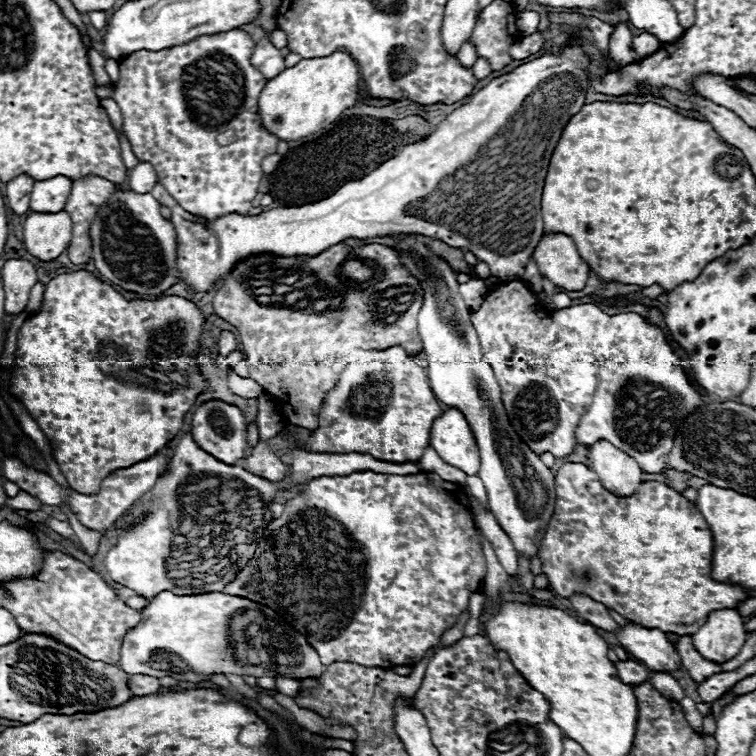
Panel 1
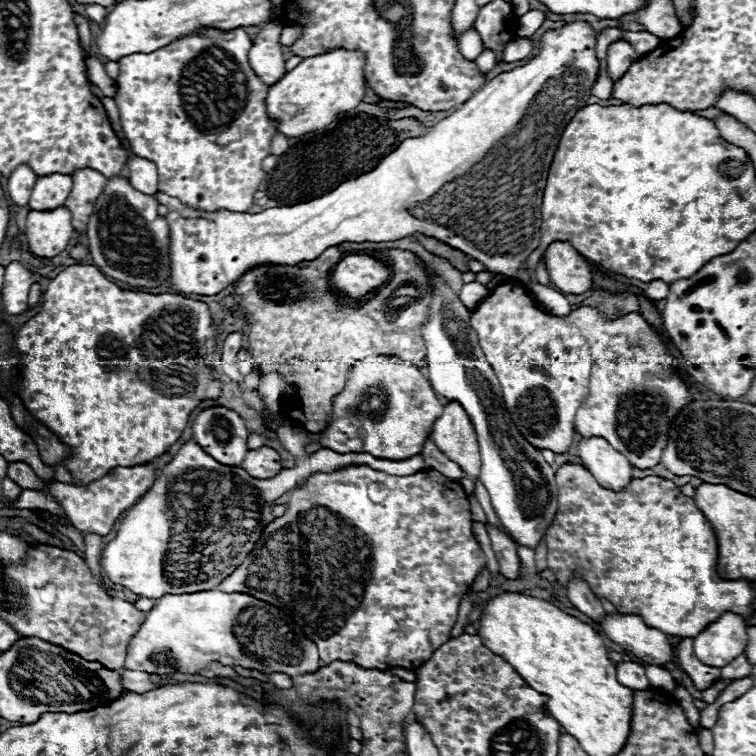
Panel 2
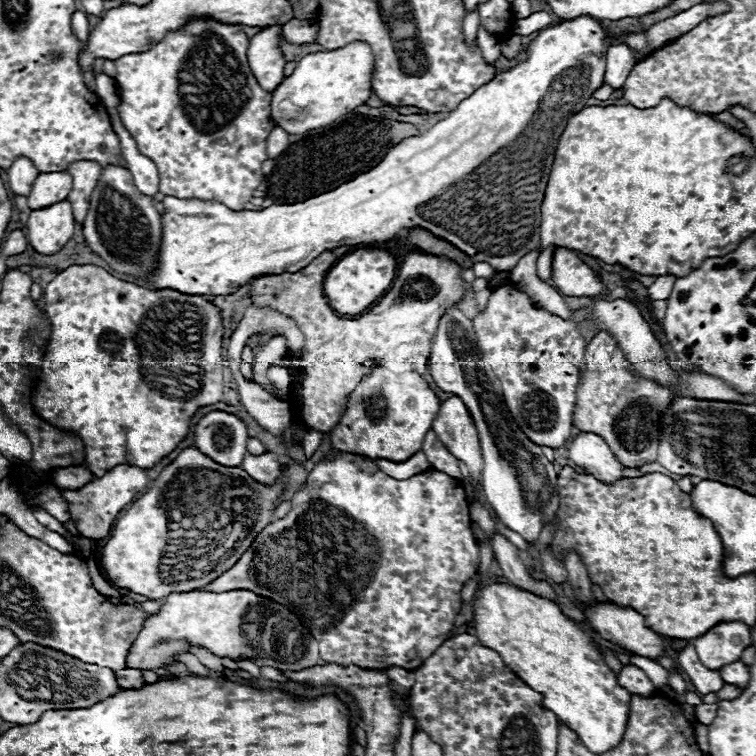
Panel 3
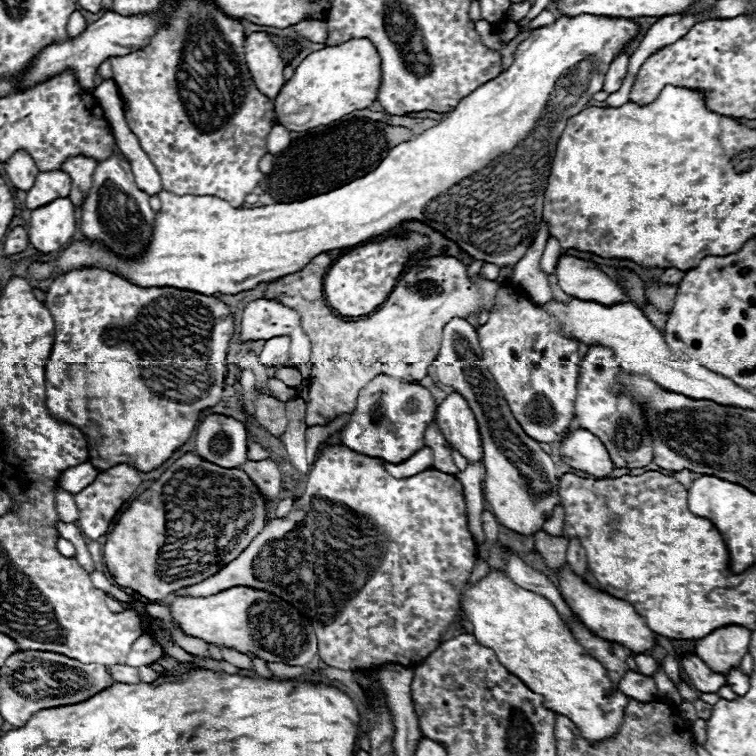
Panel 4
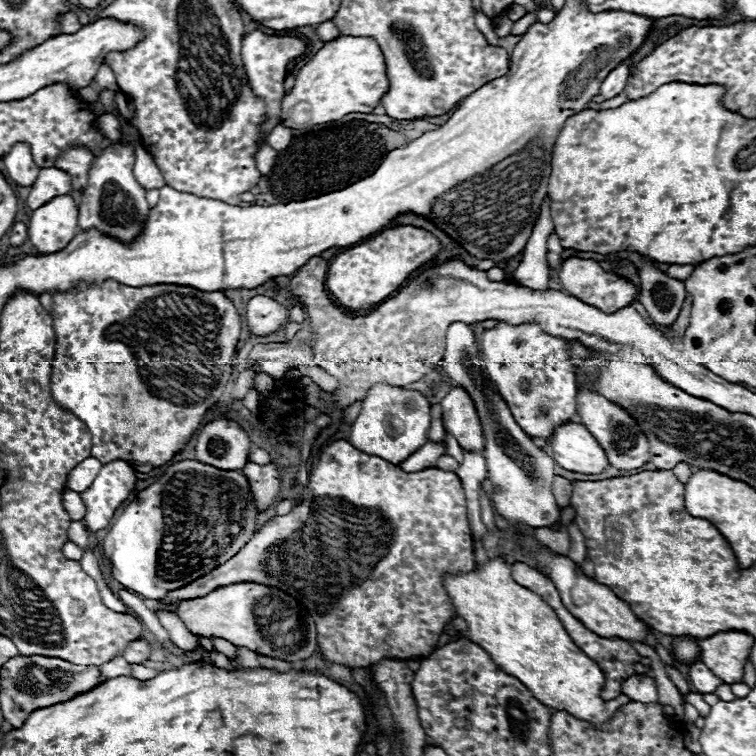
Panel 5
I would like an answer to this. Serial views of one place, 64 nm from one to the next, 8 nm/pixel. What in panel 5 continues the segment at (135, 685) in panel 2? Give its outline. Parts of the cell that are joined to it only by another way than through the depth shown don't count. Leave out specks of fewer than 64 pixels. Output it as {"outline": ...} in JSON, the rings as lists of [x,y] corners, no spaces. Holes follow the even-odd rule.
{"outline":[[[118,656],[118,658],[114,658],[114,660],[106,662],[106,664],[102,664],[102,666],[100,666],[100,670],[102,670],[102,674],[104,674],[106,678],[132,676],[132,668],[130,668],[130,664],[128,664],[122,656]]]}

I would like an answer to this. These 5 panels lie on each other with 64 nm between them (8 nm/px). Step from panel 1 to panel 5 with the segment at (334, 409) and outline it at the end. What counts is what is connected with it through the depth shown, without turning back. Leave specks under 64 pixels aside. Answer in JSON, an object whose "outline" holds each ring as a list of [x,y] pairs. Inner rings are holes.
{"outline":[[[378,382],[368,390],[366,398],[362,400],[362,410],[352,424],[348,442],[364,454],[384,458],[390,464],[400,464],[426,444],[426,432],[432,420],[430,408],[432,404],[422,392]]]}

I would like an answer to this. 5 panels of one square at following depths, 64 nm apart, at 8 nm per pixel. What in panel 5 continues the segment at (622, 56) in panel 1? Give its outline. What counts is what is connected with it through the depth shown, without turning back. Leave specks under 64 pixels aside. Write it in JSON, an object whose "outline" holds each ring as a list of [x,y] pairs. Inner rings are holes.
{"outline":[[[622,62],[622,64],[618,64],[618,66],[602,80],[600,94],[602,94],[606,100],[612,98],[612,96],[616,96],[616,94],[620,94],[620,92],[624,90],[624,86],[626,86],[626,80],[628,80],[628,66],[626,66],[626,62]]]}

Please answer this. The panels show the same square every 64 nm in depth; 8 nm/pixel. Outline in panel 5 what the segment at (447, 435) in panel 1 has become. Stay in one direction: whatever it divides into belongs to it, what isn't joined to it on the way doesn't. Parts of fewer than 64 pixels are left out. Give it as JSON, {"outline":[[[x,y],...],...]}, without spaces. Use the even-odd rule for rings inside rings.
{"outline":[[[452,388],[440,406],[444,430],[452,434],[464,450],[482,452],[484,434],[470,396],[462,388]]]}

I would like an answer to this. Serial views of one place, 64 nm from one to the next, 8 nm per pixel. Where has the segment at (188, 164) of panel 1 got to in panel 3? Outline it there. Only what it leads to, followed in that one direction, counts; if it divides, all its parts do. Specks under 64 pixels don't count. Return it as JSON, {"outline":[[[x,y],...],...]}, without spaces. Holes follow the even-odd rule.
{"outline":[[[196,20],[184,26],[178,32],[170,32],[162,42],[158,42],[152,50],[142,52],[142,54],[128,54],[116,60],[116,82],[120,90],[120,104],[118,104],[118,114],[122,118],[122,124],[126,130],[130,130],[132,138],[136,140],[138,152],[146,154],[158,168],[160,174],[160,194],[164,196],[176,196],[176,198],[202,198],[206,202],[222,202],[224,206],[230,206],[230,210],[244,210],[246,204],[252,198],[252,192],[258,188],[258,184],[264,180],[262,174],[262,162],[268,158],[266,156],[266,140],[270,132],[274,130],[274,122],[270,118],[270,92],[266,92],[258,80],[254,78],[248,60],[246,60],[246,50],[248,50],[248,36],[242,32],[240,24],[220,24],[214,20]]]}

